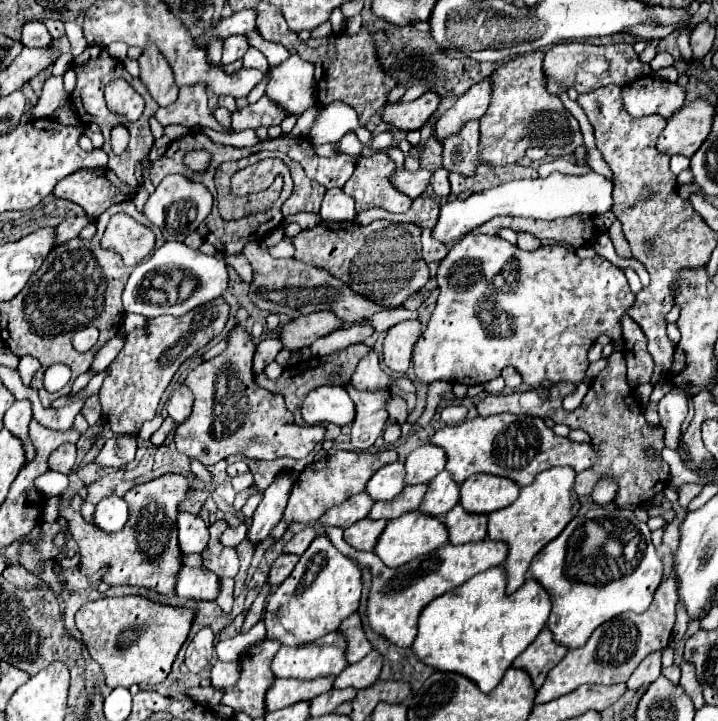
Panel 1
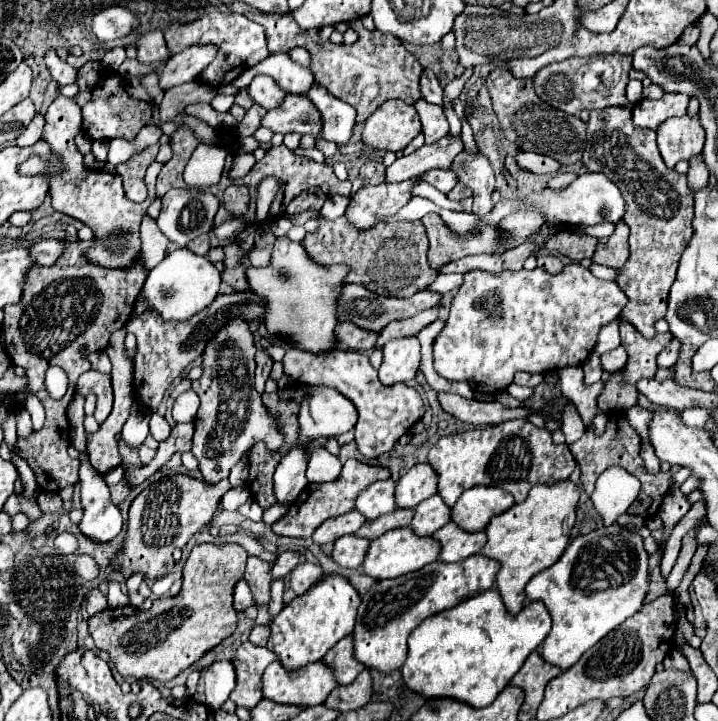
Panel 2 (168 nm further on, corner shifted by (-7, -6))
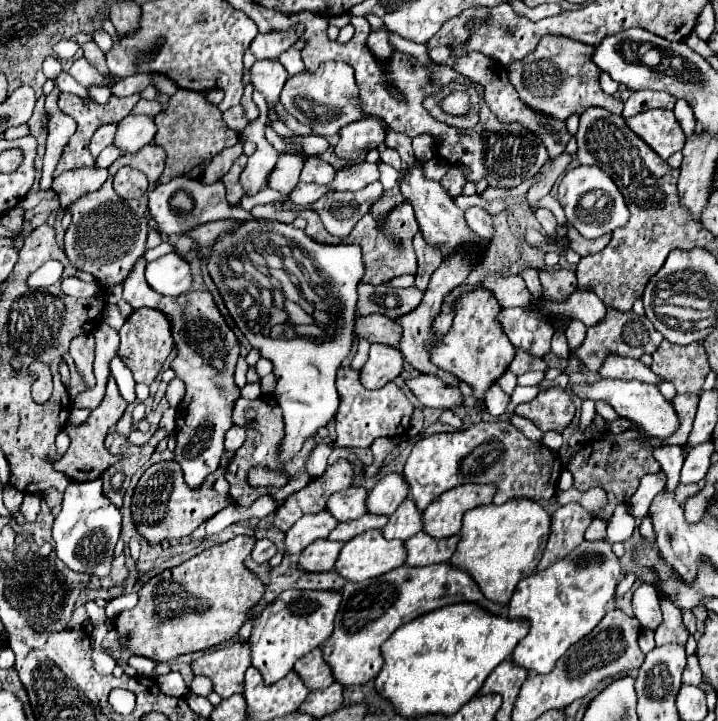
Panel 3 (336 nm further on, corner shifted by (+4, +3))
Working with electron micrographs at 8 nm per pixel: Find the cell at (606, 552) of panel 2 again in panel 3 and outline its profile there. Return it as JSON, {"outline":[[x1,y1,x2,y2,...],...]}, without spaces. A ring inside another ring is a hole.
{"outline":[[582,542,572,554,556,562,544,572,532,574,518,582,508,604,508,618,528,620,530,632,518,642,512,652,512,662,528,672,548,674,556,660,604,618,606,606,614,600,616,584,622,578,618,558,612,554,612,544]]}

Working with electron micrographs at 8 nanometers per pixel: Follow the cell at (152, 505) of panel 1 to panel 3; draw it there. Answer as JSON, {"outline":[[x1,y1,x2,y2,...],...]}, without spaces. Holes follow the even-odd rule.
{"outline":[[170,460,170,462,152,464,142,474,132,496,132,516,138,532,150,544,160,544,162,540,174,540,174,538,184,538,192,534,202,522,212,518,218,510,226,508,228,504,230,504,230,498,218,494,212,488,212,484,204,484,198,490,188,488,178,462]]}

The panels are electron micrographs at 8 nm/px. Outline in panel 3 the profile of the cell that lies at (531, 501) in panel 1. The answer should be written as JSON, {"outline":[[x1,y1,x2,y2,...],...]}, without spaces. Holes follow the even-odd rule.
{"outline":[[528,498,508,500,502,506,496,504,478,506,468,514,464,514,460,542,456,546,454,556,450,558,450,564,458,570,466,570,488,600,508,604,516,584,536,570,548,534,550,534,548,512]]}

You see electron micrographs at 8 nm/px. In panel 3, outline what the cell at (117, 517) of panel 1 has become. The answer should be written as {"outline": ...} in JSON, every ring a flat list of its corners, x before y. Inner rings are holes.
{"outline":[[100,478,92,482,70,482,70,486,64,492,62,510,52,526,52,538,56,542,54,550,70,570,84,572,96,578,106,578,112,570,114,546,118,542,120,528,122,528,122,514,104,496]]}

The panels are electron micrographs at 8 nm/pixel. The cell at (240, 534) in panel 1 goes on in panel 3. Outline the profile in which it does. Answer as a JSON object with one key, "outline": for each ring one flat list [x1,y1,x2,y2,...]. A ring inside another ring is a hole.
{"outline":[[236,536,224,544,216,544,198,556,174,566,170,570,160,572,158,576,150,578,138,592,138,604,132,610,124,610,116,618,116,630,122,636,128,636,128,646,134,654,146,656,156,662,168,662,180,654,198,652,214,648,238,634,242,624,254,618,252,608,264,596,264,584,260,578,244,566,244,560,252,552,256,540,252,536]]}

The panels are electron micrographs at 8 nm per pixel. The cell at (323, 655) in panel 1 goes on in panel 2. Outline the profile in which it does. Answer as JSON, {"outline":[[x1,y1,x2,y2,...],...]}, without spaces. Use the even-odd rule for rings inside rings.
{"outline":[[273,661,263,673,263,695,277,703,289,705,319,705,337,687,331,671,323,663,309,663,299,671,287,671]]}

